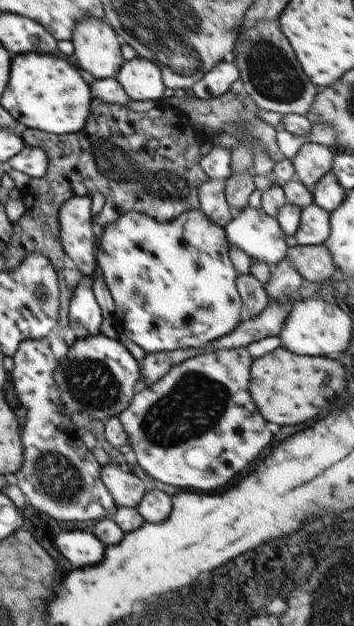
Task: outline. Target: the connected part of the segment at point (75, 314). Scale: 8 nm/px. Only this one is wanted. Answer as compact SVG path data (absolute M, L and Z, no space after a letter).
M83 276L70 300L69 326L77 339L98 335L102 325L102 312L92 292L94 276Z

